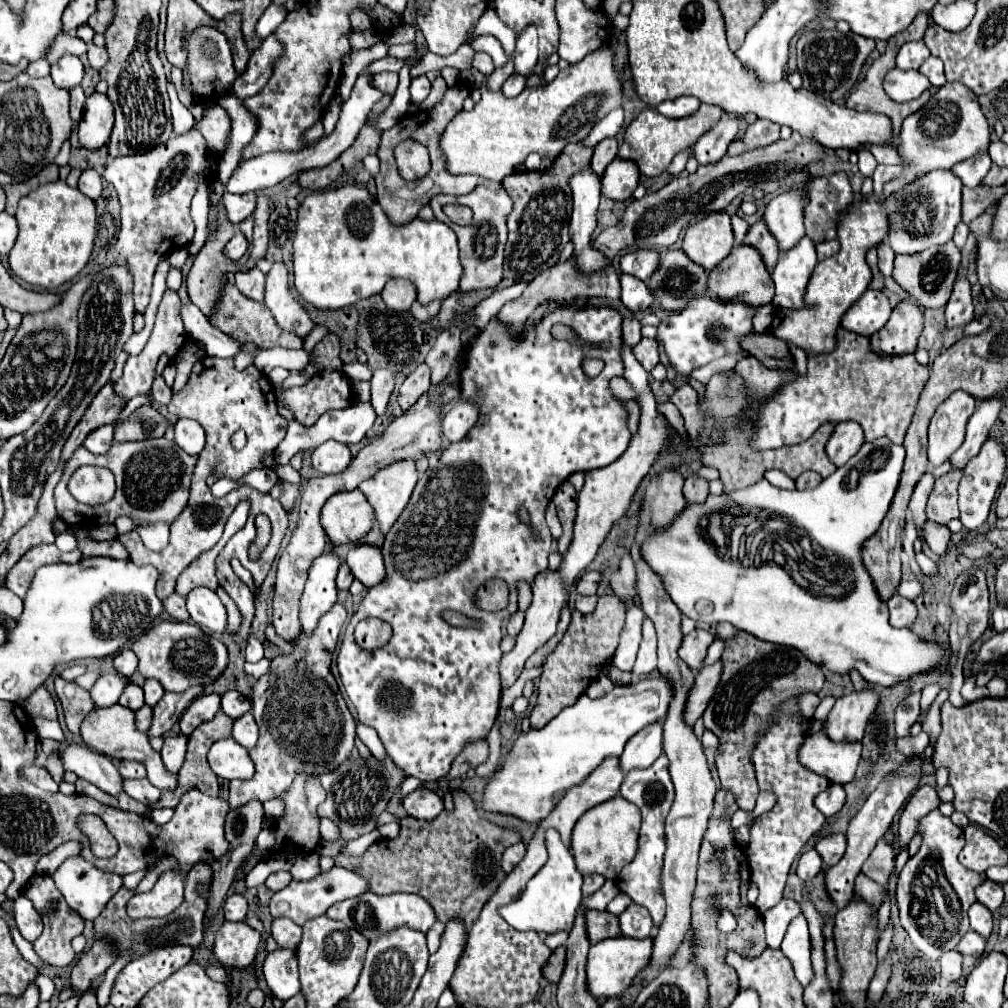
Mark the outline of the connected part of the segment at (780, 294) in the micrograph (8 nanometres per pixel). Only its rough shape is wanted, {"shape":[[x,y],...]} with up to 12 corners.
{"shape":[[801,238],[773,270],[777,308],[805,308],[817,264],[815,244]]}

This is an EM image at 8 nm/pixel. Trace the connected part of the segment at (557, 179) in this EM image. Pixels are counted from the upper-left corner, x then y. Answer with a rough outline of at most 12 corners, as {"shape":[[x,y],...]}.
{"shape":[[593,148],[551,170],[509,174],[505,282],[529,282],[569,242],[569,178]]}

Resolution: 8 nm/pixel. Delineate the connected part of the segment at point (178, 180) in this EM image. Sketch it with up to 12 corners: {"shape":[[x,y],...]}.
{"shape":[[199,130],[113,158],[121,230],[95,274],[133,274],[139,314],[159,260],[193,238],[211,164]]}

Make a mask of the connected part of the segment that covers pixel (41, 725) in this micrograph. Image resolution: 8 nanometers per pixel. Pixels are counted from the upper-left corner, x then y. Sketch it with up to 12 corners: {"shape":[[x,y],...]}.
{"shape":[[35,718],[39,738],[53,738],[65,744],[57,720]]}

